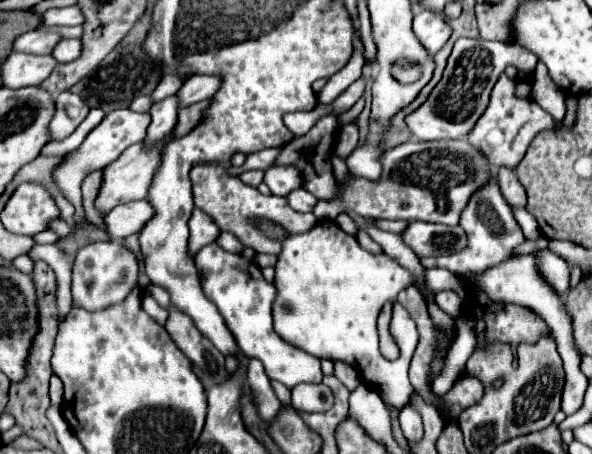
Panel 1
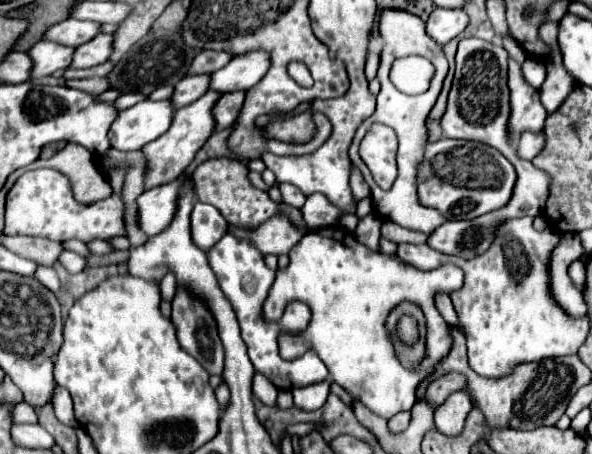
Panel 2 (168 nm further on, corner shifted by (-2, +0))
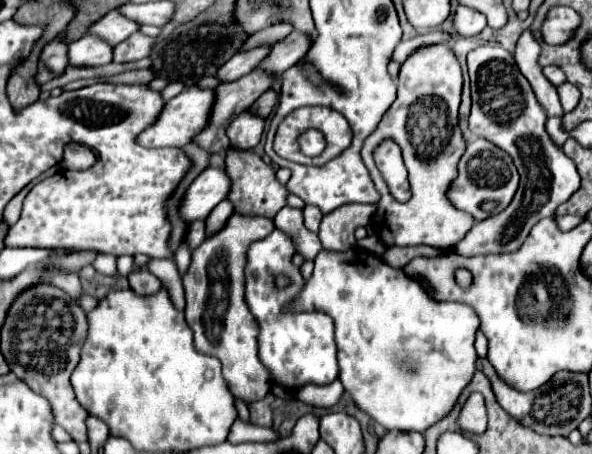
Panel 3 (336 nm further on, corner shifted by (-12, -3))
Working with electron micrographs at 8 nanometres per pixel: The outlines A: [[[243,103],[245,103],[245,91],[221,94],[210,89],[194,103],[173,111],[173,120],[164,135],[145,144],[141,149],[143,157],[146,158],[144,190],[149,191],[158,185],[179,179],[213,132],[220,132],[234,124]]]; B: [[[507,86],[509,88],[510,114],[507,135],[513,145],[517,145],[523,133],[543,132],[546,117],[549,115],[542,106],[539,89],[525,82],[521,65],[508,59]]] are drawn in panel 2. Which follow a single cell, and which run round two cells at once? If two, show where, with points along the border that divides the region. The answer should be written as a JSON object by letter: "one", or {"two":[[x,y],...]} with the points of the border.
{"A":{"two":[[221,94],[212,107],[213,131]]},"B":"one"}

